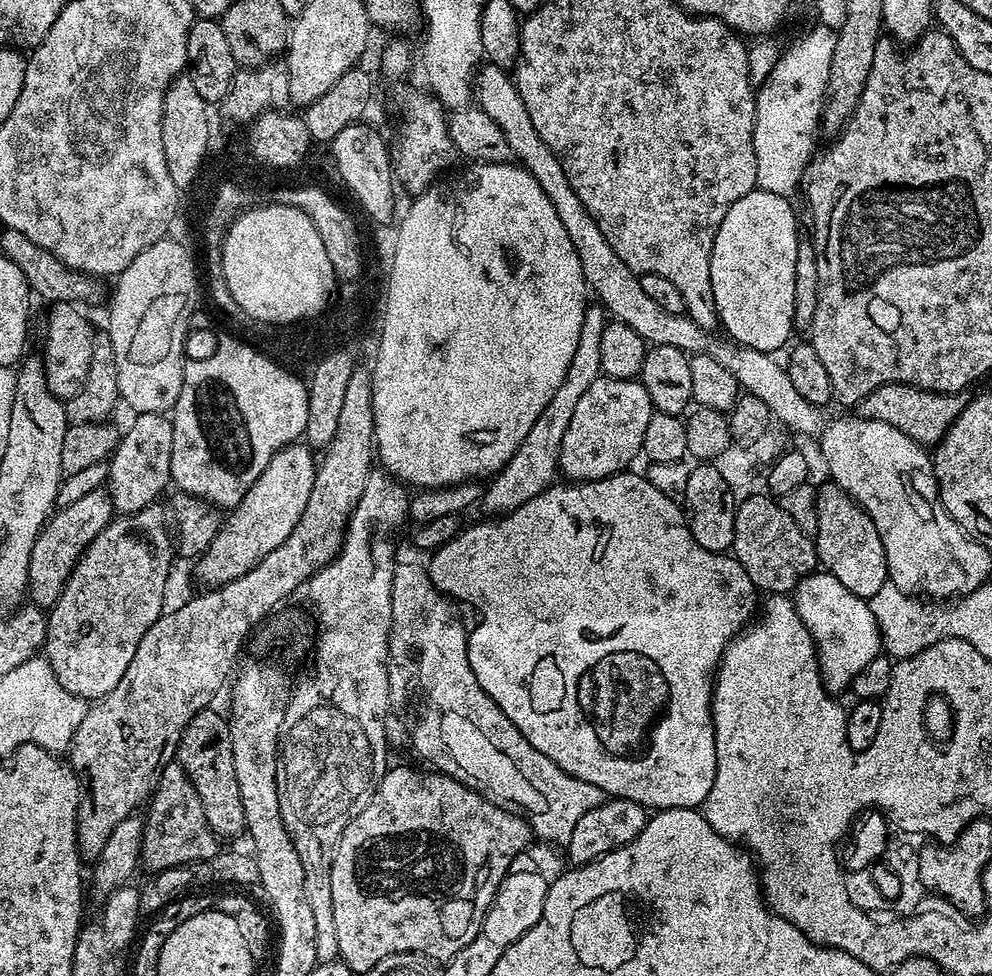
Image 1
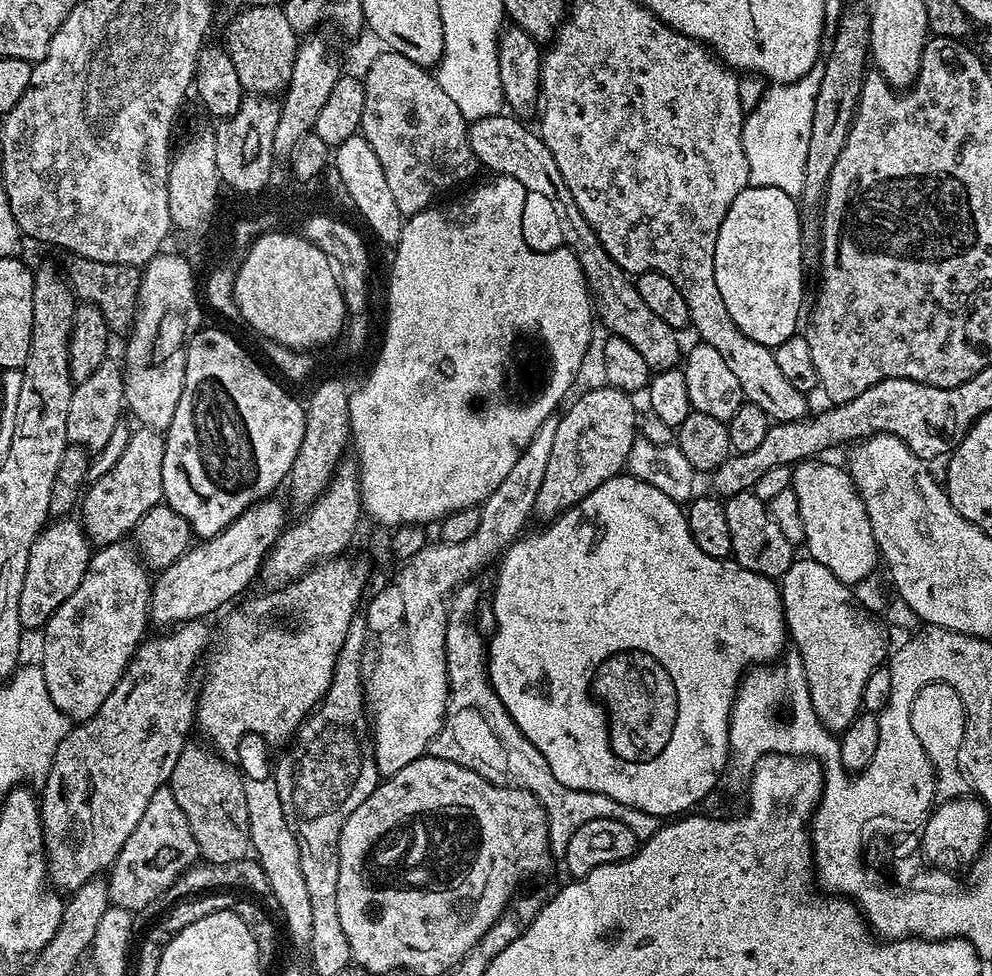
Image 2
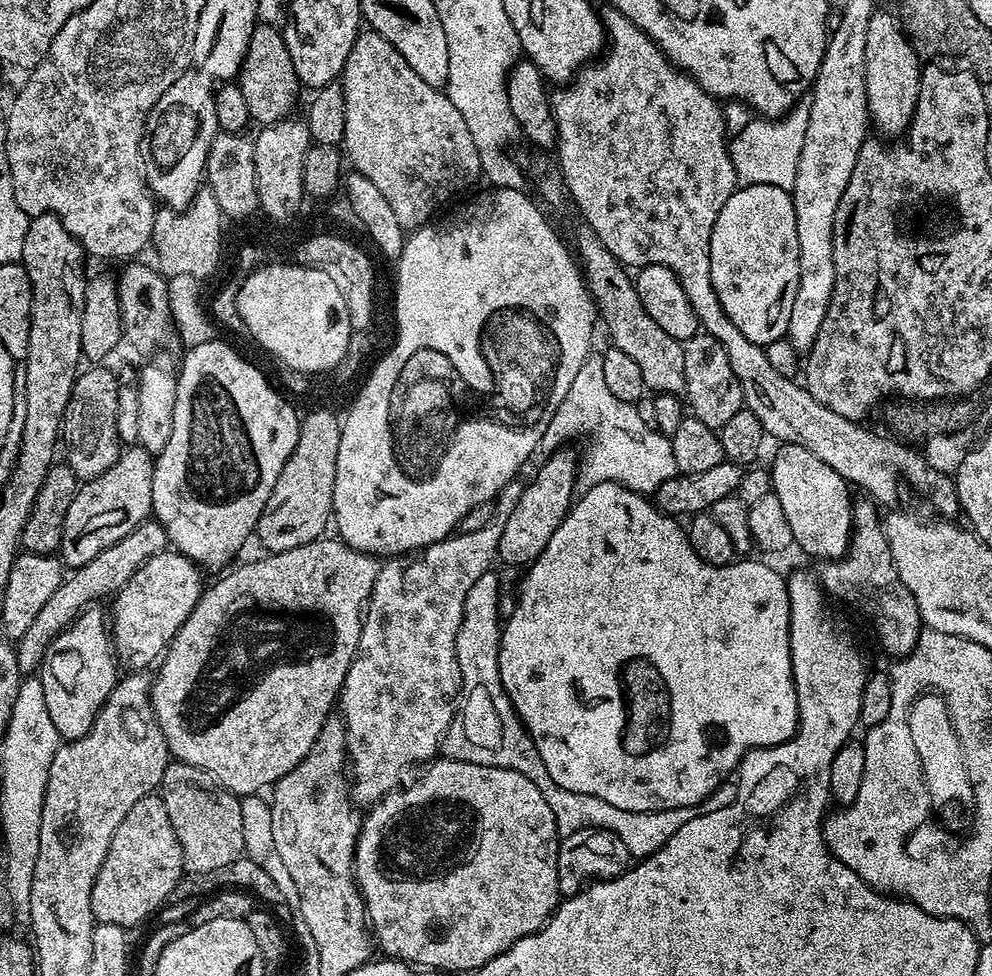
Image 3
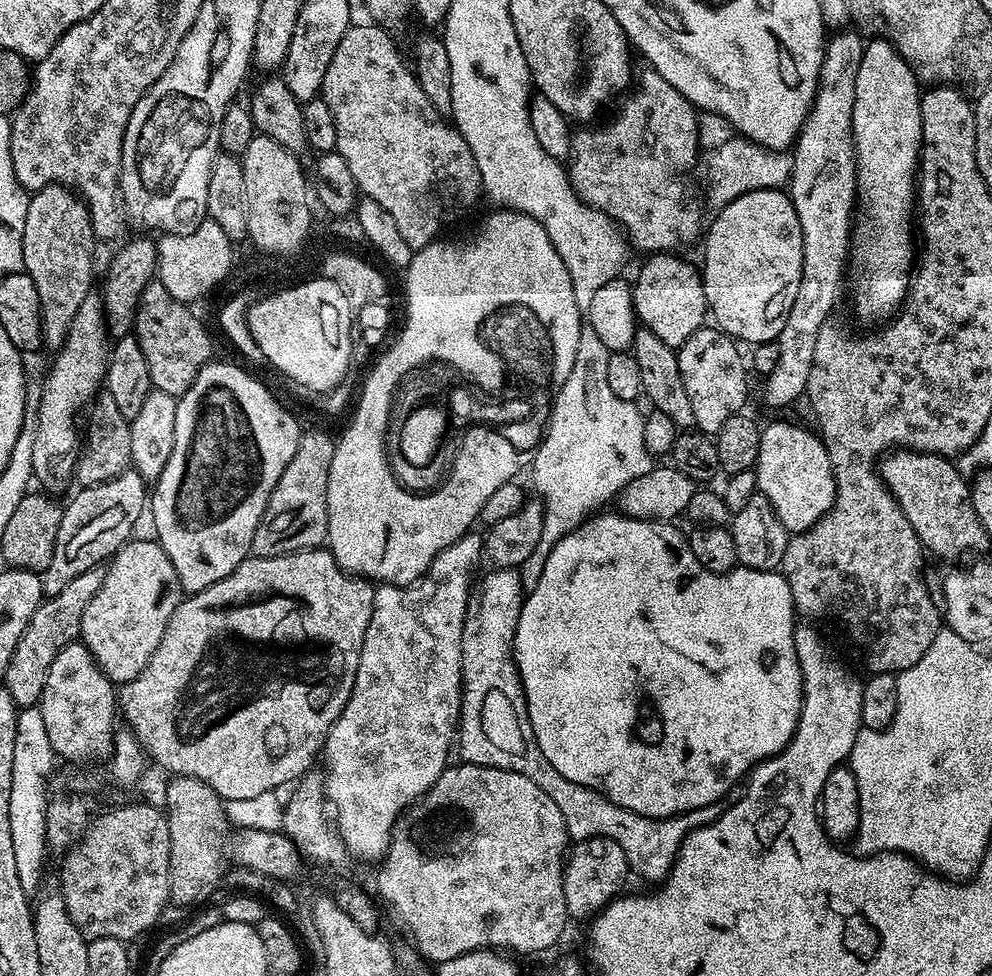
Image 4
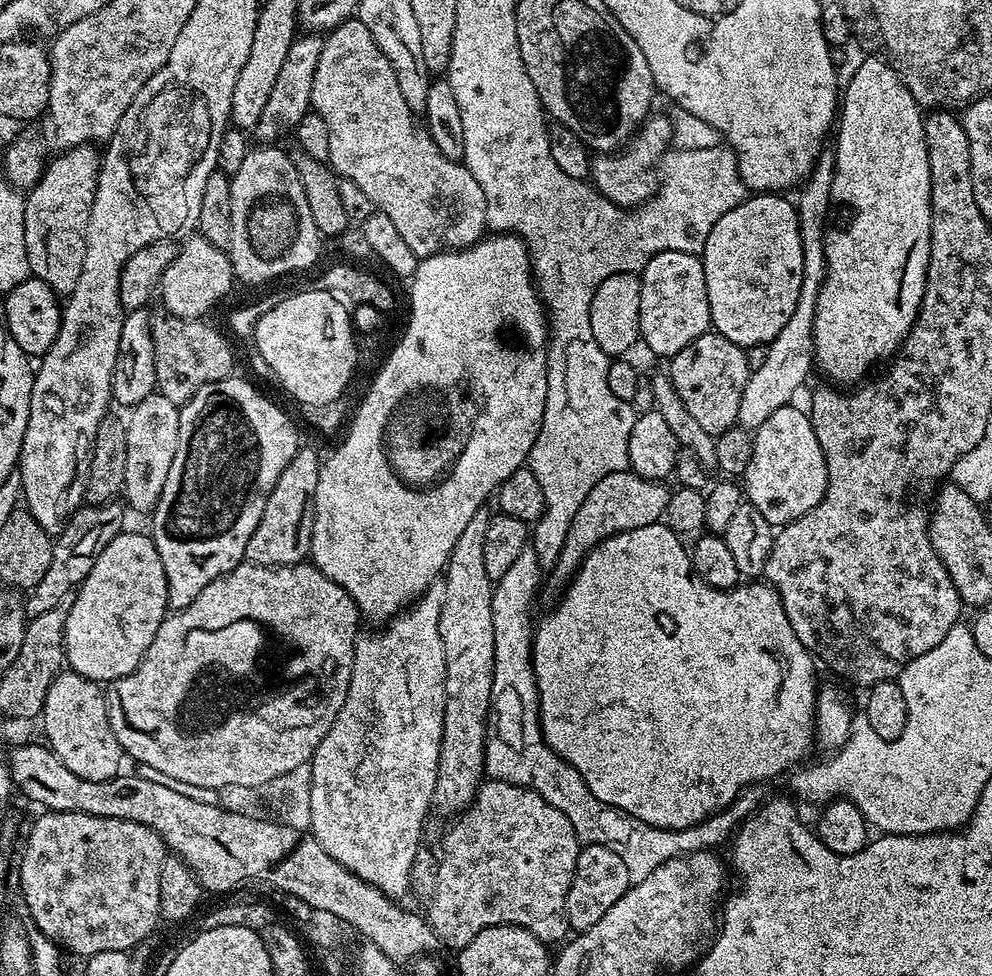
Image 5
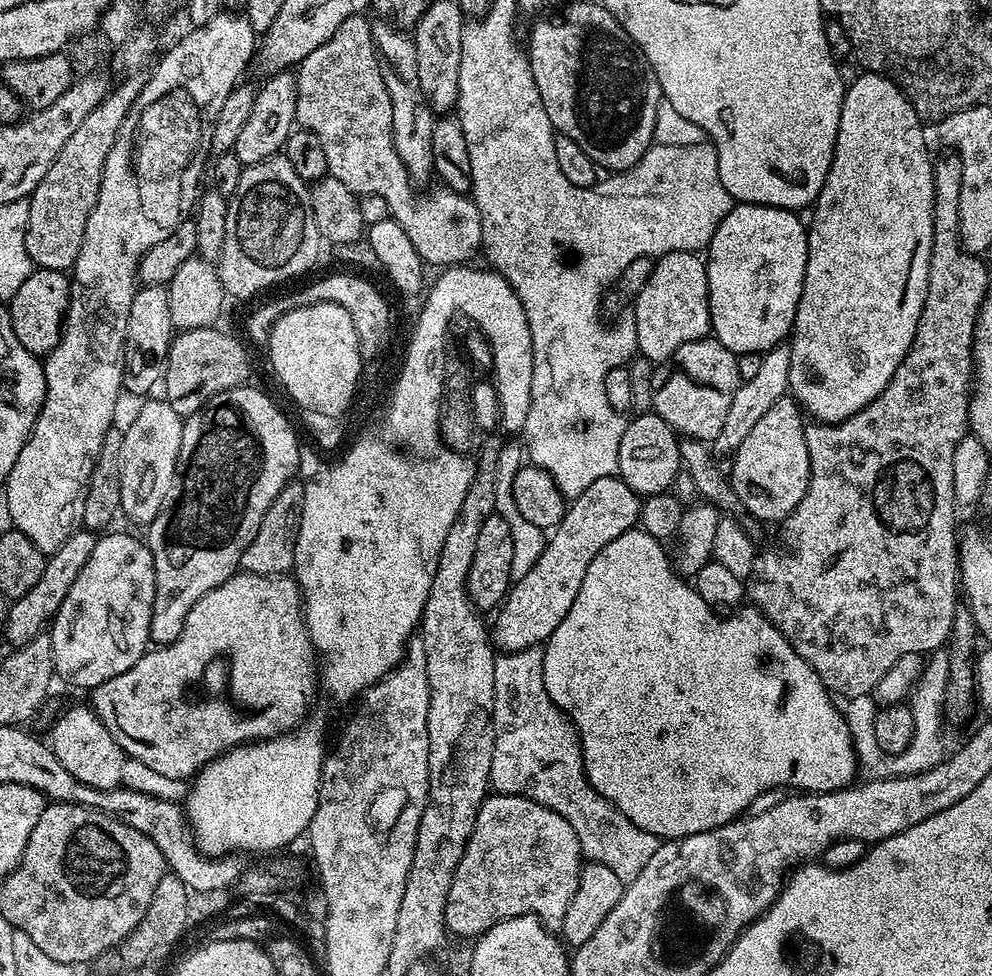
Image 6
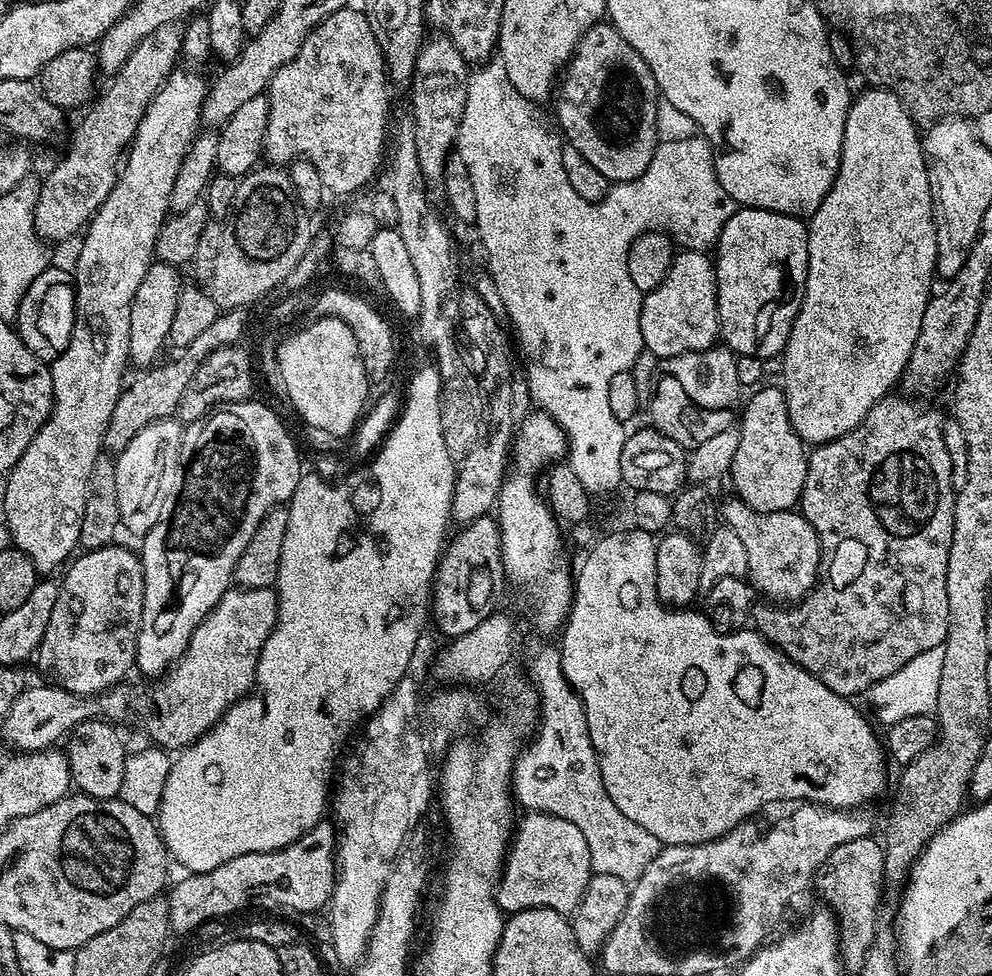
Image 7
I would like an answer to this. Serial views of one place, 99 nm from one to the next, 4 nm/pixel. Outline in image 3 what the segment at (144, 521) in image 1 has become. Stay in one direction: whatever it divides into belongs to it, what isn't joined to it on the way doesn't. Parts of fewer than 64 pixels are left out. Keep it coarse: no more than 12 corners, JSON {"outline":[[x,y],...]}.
{"outline":[[87,608],[38,669],[64,742],[82,738],[116,688],[105,613]]}

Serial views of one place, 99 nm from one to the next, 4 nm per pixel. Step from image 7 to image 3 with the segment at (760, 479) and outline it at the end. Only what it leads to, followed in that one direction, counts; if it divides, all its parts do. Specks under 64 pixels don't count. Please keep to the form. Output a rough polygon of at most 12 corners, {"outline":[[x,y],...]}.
{"outline":[[803,446],[777,447],[772,492],[793,545],[847,553],[850,485]]}

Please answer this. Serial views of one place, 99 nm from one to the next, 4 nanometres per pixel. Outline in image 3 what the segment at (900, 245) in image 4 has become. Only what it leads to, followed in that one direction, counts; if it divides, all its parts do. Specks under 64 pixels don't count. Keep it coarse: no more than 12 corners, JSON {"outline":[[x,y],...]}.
{"outline":[[897,13],[866,30],[871,123],[908,131],[922,56]]}

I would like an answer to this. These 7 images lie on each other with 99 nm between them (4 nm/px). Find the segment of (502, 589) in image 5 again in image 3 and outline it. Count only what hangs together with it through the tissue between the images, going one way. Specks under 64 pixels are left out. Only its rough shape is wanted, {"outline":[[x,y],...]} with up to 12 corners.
{"outline":[[500,580],[466,594],[450,760],[526,774],[562,838],[601,828],[653,856],[697,809],[618,810],[550,778],[498,674]]}

